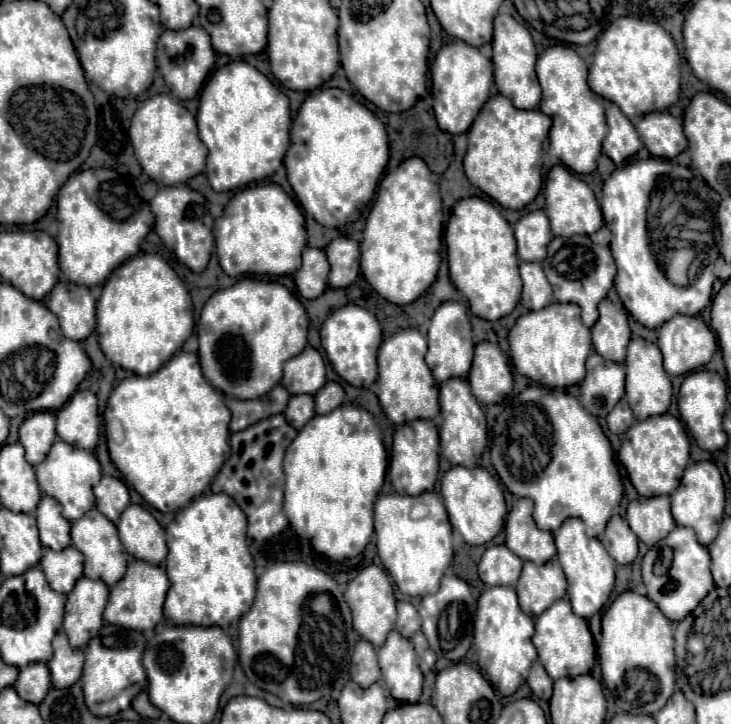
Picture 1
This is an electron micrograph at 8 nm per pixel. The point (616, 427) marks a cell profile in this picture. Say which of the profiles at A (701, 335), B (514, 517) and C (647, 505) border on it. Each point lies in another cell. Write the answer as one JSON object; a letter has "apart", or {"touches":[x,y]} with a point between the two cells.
{"A":"apart","B":"apart","C":"apart"}

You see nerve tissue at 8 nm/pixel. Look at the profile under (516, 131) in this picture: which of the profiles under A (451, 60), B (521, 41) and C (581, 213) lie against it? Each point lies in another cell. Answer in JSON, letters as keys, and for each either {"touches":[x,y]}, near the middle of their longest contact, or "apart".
{"A":{"touches":[479,111]},"B":{"touches":[512,103]},"C":{"touches":[543,181]}}

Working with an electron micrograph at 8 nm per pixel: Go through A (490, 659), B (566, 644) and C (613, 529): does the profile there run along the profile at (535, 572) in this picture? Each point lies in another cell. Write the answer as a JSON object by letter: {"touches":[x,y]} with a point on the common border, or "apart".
{"A":{"touches":[519,606]},"B":{"touches":[550,605]},"C":"apart"}

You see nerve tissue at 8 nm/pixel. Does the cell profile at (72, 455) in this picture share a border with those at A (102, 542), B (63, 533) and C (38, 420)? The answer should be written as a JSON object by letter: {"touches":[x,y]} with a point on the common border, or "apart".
{"A":{"touches":[83,516]},"B":{"touches":[60,504]},"C":{"touches":[46,453]}}

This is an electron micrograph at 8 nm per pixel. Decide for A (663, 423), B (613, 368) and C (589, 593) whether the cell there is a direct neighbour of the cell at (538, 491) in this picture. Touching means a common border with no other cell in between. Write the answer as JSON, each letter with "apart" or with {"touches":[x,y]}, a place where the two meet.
{"A":{"touches":[617,461]},"B":{"touches":[586,409]},"C":{"touches":[582,522]}}

